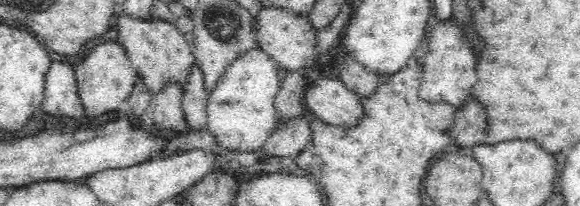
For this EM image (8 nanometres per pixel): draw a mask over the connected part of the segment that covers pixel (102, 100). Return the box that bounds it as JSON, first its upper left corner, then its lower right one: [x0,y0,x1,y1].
[74,39,138,119]

